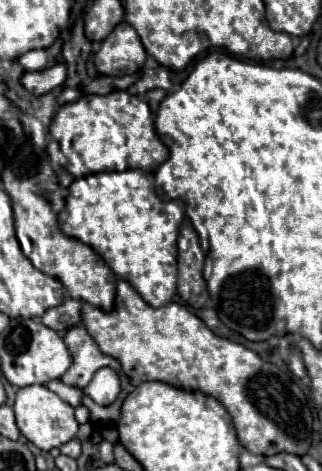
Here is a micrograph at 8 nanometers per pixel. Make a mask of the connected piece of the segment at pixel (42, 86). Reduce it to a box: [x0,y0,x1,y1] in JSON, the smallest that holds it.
[21,62,67,96]

